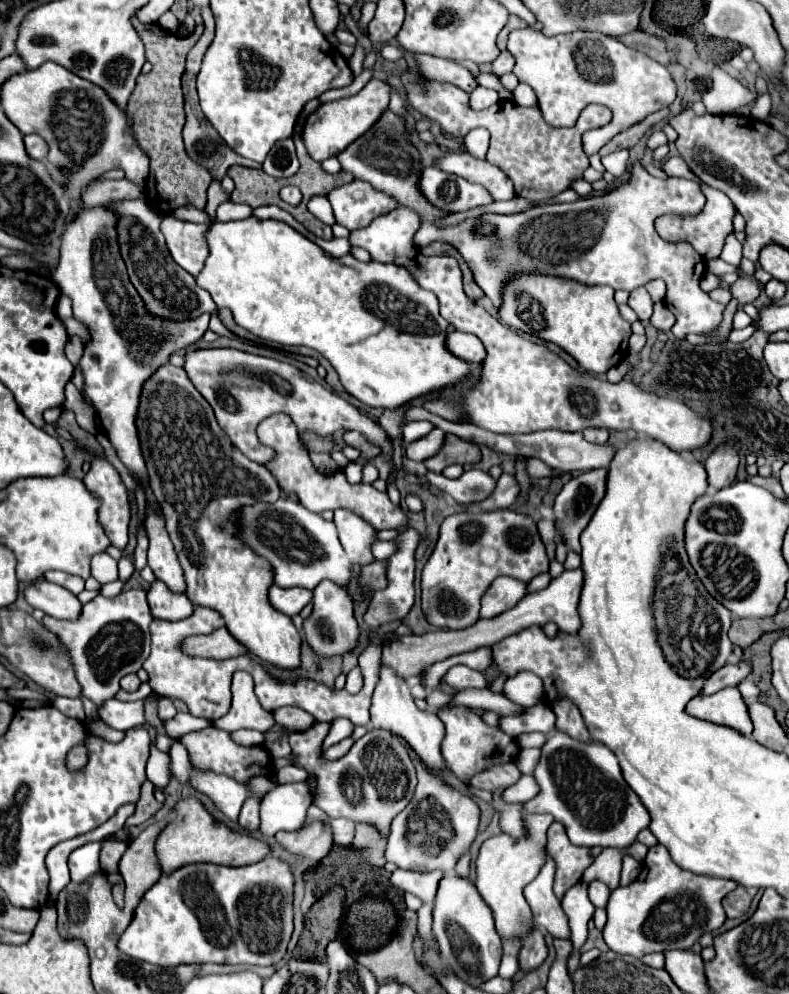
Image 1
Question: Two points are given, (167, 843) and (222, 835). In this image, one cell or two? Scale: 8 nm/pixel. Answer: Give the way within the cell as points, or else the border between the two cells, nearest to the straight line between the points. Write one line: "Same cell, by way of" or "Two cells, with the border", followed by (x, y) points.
Same cell, by way of (194, 845)

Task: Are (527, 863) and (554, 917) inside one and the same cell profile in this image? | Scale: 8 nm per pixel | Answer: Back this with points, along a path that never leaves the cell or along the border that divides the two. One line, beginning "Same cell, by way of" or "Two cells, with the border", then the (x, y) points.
Two cells, with the border (535, 925), (530, 905), (524, 896), (524, 888), (539, 876), (544, 864), (546, 864), (547, 855)

